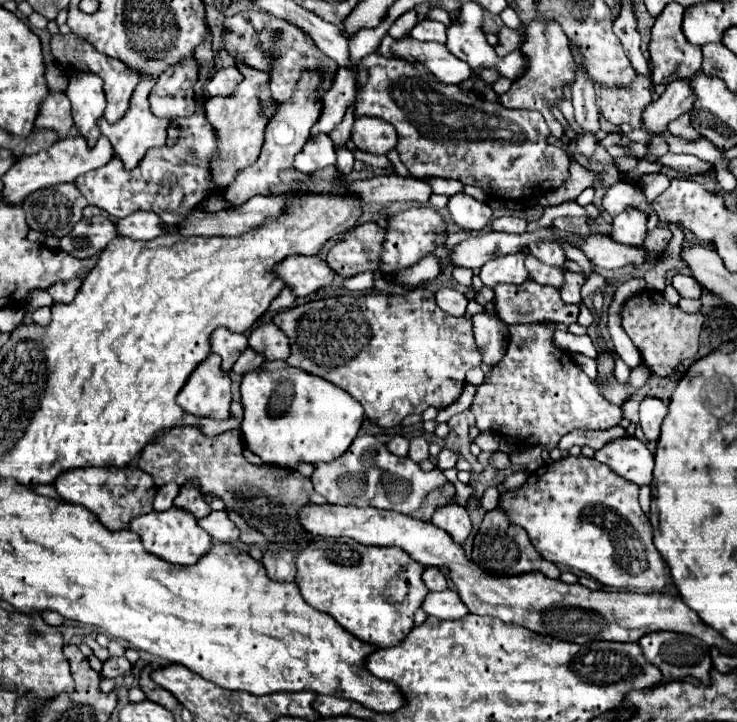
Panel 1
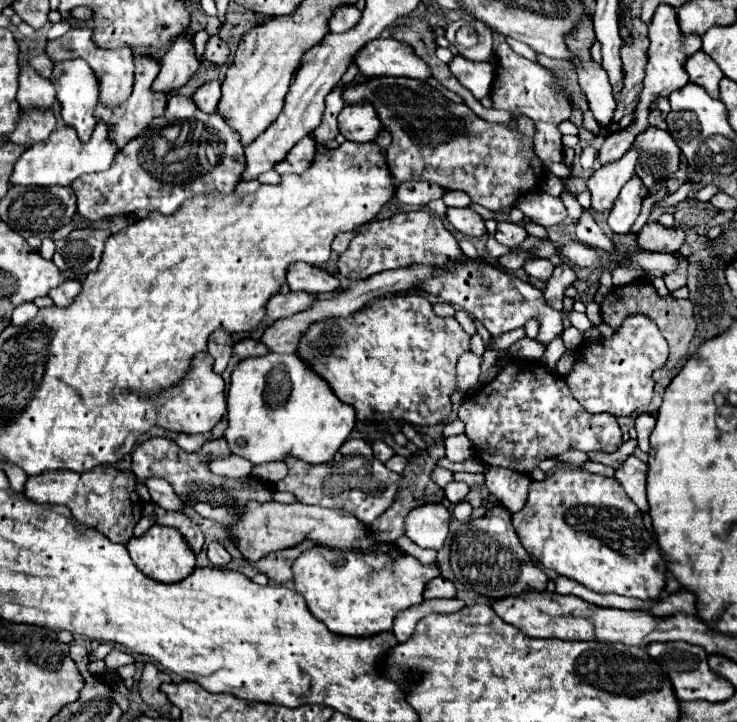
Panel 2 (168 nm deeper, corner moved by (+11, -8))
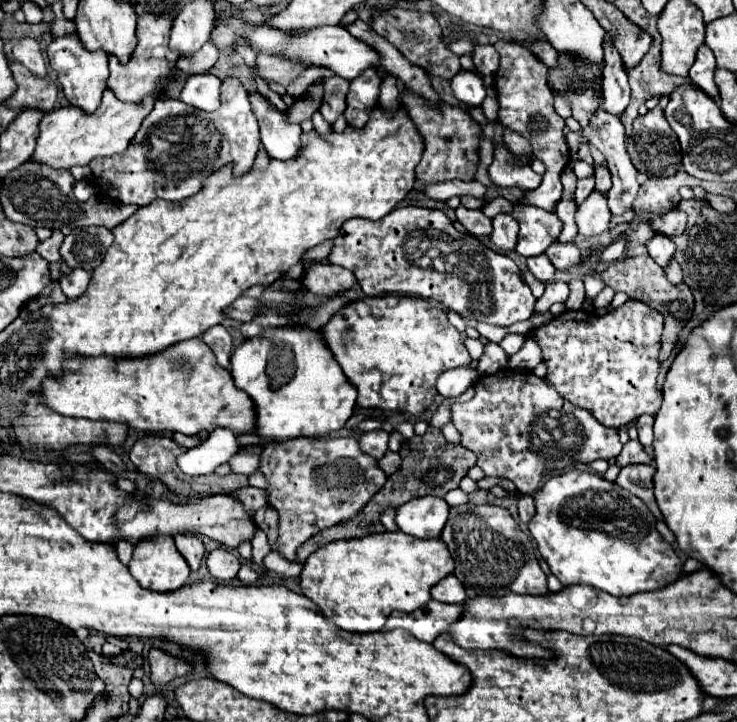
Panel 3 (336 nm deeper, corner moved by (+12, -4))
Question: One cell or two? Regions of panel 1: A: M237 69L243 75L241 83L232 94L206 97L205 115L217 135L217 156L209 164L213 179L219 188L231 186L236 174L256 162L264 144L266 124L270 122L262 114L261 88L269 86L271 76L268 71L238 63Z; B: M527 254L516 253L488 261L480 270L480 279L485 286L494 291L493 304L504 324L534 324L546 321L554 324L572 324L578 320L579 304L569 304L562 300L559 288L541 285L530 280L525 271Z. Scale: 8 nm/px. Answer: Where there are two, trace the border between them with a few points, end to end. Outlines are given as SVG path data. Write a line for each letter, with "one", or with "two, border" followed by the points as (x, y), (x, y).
A: one
B: two, border (528, 278), (518, 284), (501, 282), (493, 290)

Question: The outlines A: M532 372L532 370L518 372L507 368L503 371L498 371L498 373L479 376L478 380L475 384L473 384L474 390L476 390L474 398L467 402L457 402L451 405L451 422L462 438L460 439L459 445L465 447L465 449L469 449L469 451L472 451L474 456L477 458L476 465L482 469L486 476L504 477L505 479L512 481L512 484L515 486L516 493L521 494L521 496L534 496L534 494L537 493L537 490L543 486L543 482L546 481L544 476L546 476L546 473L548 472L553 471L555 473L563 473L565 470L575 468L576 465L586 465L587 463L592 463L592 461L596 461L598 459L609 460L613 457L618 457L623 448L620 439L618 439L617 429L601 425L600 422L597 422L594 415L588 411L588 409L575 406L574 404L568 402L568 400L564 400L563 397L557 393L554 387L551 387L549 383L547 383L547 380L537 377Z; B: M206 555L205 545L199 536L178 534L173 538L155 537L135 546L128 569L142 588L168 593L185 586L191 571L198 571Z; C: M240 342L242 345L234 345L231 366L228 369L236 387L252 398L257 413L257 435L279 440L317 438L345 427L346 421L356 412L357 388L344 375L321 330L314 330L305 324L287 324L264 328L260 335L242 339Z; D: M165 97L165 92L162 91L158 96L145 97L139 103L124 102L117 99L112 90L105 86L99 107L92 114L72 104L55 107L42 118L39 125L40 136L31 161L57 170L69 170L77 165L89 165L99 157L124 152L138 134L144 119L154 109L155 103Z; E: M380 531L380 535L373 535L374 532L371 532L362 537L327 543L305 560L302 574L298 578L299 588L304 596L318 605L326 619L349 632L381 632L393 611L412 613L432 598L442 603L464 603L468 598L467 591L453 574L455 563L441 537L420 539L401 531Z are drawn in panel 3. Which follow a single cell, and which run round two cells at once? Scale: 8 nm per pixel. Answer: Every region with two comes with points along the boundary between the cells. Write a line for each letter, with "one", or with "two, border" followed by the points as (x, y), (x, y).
A: one
B: two, border (174, 537), (175, 547), (191, 570)
C: one
D: one
E: two, border (452, 574), (442, 578), (430, 590), (430, 594), (433, 597)

